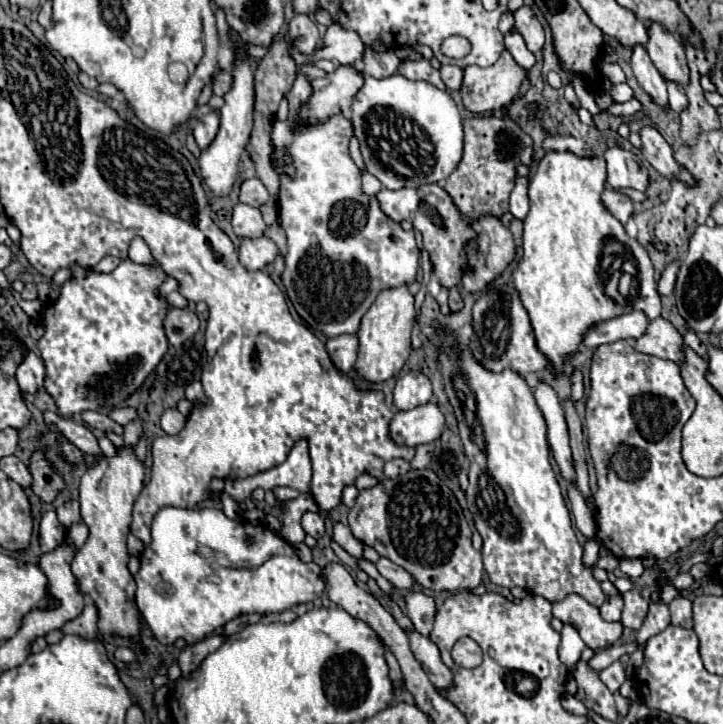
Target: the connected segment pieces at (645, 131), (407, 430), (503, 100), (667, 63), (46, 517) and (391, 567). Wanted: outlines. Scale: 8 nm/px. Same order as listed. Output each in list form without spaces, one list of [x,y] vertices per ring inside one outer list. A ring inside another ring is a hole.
[[[643,126],[639,130],[641,136],[641,152],[645,156],[645,160],[665,178],[681,178],[687,184],[693,184],[695,180],[689,176],[689,172],[681,170],[681,166],[675,162],[673,158],[673,150],[667,144],[667,140],[663,138],[663,134],[655,128],[655,126]]]
[[[435,402],[417,406],[415,410],[397,412],[391,420],[391,438],[401,446],[419,446],[433,442],[441,436],[445,416]]]
[[[505,50],[501,54],[501,58],[489,66],[489,68],[481,68],[481,66],[467,66],[465,68],[465,76],[463,76],[463,86],[461,86],[461,98],[465,108],[471,114],[483,114],[483,112],[493,112],[493,110],[501,110],[505,106],[511,104],[513,96],[517,94],[523,78],[527,76],[527,72],[517,66],[517,62],[513,60],[513,56]]]
[[[651,24],[647,28],[649,40],[645,44],[653,64],[661,72],[663,78],[687,84],[689,80],[689,68],[685,60],[685,50],[679,36],[673,36],[671,32],[665,32],[661,24]]]
[[[49,510],[43,514],[41,526],[39,526],[39,536],[41,536],[39,542],[41,542],[43,552],[51,552],[63,540],[63,528],[57,520],[55,510]]]
[[[379,558],[379,562],[375,566],[381,572],[381,576],[385,576],[395,588],[399,588],[399,590],[411,590],[413,588],[413,584],[415,584],[413,576],[409,576],[409,572],[405,572],[401,566],[393,564],[389,558]]]

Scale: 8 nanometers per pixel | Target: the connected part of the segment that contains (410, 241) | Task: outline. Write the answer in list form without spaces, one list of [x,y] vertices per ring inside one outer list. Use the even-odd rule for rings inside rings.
[[[331,116],[325,124],[305,126],[301,120],[277,120],[273,124],[271,162],[289,156],[295,174],[279,174],[279,218],[287,232],[287,254],[281,282],[293,302],[297,314],[309,328],[323,332],[327,338],[339,334],[355,334],[359,330],[361,316],[375,302],[377,294],[391,286],[411,284],[417,274],[420,250],[415,232],[405,232],[397,222],[385,216],[375,196],[367,196],[361,188],[361,172],[349,154],[349,138],[353,136],[353,124],[343,116]]]

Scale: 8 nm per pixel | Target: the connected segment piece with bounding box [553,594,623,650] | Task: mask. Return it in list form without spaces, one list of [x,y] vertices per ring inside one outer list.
[[[569,594],[563,602],[555,602],[553,616],[559,618],[563,624],[571,622],[583,642],[593,650],[613,646],[623,634],[621,622],[603,620],[599,610],[577,594]]]

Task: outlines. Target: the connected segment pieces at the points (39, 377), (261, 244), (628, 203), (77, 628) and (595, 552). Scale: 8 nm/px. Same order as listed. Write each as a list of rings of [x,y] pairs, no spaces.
[[[29,352],[25,362],[17,368],[17,382],[25,394],[37,394],[39,390],[43,390],[45,364],[35,352]]]
[[[243,238],[239,246],[239,260],[247,270],[263,270],[277,256],[277,246],[273,240],[261,238]]]
[[[605,186],[601,200],[603,200],[605,208],[607,208],[621,224],[625,224],[625,222],[631,218],[631,214],[633,214],[633,200],[631,200],[629,196],[625,196],[625,194],[621,194],[621,192],[617,192],[617,190]]]
[[[85,596],[85,608],[83,608],[81,616],[67,622],[61,630],[63,630],[63,634],[77,634],[77,636],[83,636],[83,638],[95,638],[97,620],[99,620],[99,610],[97,610],[93,598]]]
[[[591,538],[591,540],[587,540],[585,546],[583,546],[583,564],[589,566],[589,568],[593,568],[593,566],[597,564],[597,560],[599,560],[599,546],[597,546],[597,542]]]

